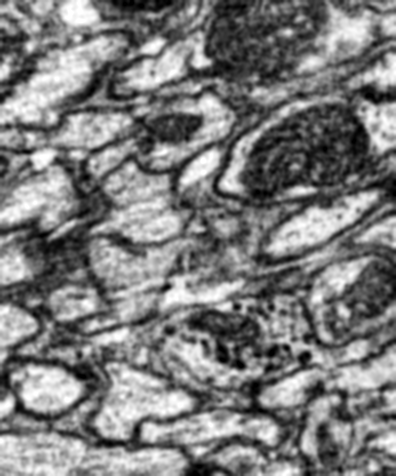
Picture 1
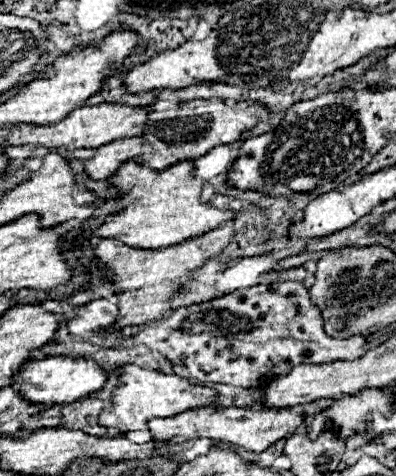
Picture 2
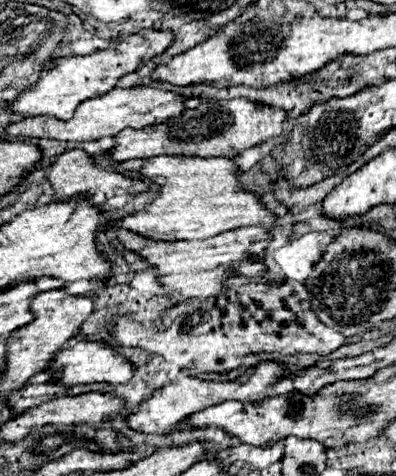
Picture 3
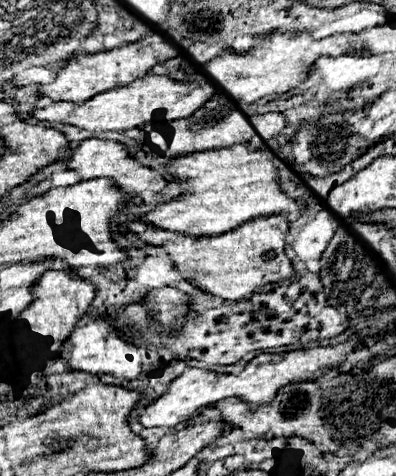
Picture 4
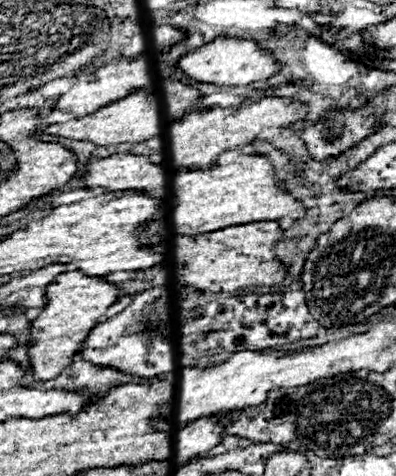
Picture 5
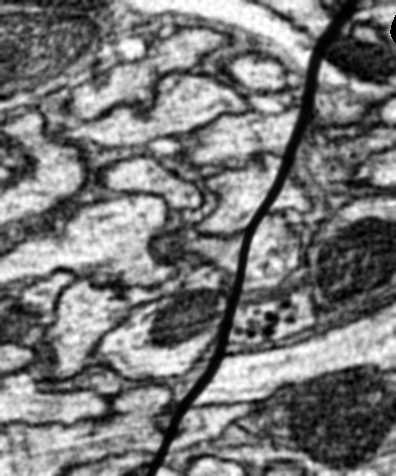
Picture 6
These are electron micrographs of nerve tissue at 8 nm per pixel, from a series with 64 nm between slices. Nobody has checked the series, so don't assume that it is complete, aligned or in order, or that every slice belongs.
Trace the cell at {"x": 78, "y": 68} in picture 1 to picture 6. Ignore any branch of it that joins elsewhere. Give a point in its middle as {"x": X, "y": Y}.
{"x": 134, "y": 84}

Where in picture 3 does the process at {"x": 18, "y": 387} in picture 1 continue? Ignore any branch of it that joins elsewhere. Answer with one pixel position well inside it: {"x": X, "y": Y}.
{"x": 89, "y": 361}

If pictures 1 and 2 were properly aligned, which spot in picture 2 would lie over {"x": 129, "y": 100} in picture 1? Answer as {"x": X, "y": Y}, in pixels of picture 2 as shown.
{"x": 125, "y": 102}

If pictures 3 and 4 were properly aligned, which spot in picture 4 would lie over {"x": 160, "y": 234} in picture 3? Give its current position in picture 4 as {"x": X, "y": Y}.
{"x": 166, "y": 230}

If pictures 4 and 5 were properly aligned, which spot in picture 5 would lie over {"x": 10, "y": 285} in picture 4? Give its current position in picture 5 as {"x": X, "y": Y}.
{"x": 14, "y": 294}

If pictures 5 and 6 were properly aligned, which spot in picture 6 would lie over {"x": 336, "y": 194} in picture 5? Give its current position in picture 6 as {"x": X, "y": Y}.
{"x": 331, "y": 193}

